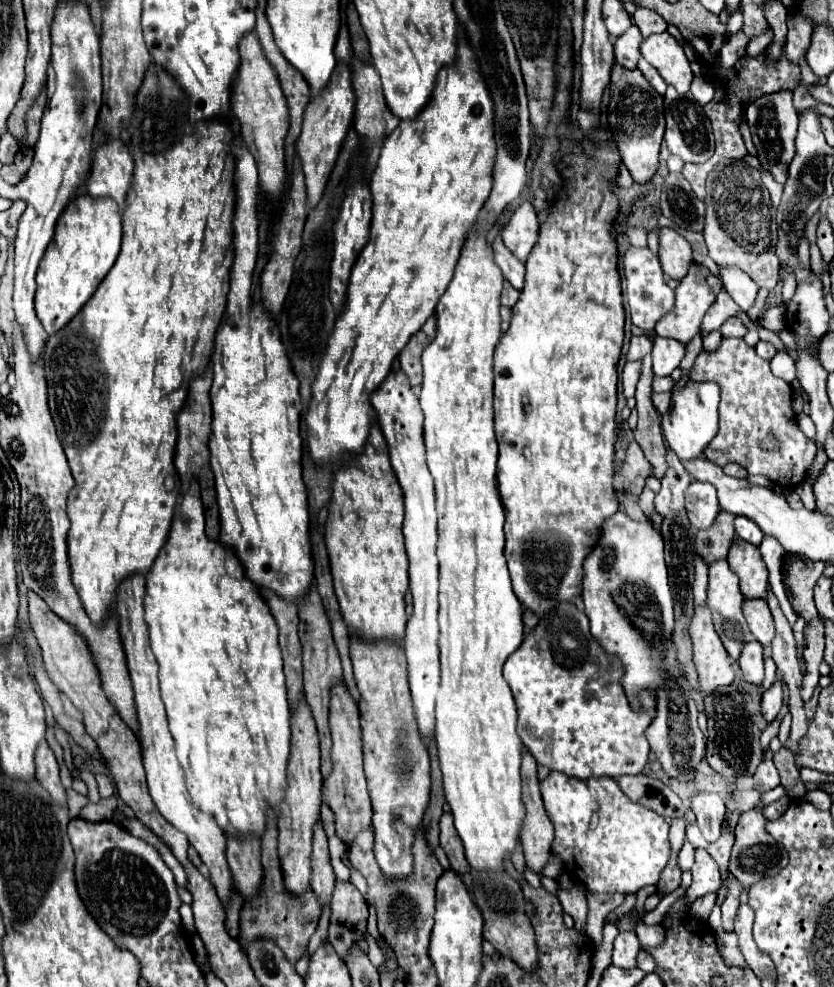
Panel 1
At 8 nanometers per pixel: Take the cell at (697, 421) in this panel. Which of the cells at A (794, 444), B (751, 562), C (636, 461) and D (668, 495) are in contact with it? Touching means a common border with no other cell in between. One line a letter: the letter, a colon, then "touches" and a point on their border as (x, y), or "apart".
A: touches (718, 407)
B: apart
C: apart
D: touches (675, 453)

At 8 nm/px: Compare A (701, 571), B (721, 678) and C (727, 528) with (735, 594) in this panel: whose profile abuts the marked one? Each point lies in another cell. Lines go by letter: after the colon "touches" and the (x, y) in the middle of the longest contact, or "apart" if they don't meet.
A: touches (706, 583)
B: touches (718, 634)
C: touches (717, 560)

